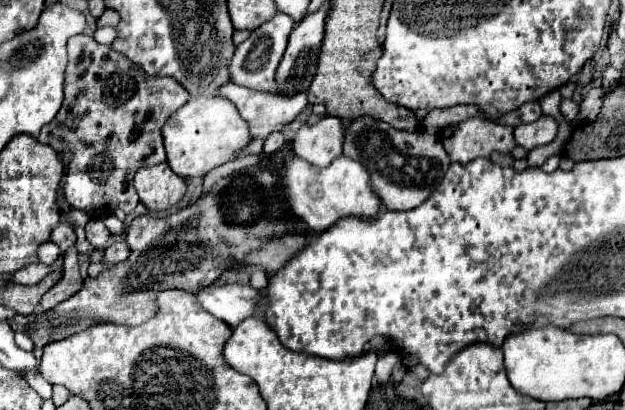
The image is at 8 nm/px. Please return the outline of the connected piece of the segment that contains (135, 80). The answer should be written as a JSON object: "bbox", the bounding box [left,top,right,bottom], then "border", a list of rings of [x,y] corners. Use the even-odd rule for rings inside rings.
{"bbox":[37,35,189,219],"border":[[[89,35],[71,37],[67,49],[69,65],[65,73],[65,101],[55,119],[41,129],[37,139],[51,145],[59,155],[65,151],[71,153],[71,159],[65,163],[63,195],[73,209],[81,209],[95,219],[105,217],[115,209],[131,213],[139,203],[137,191],[133,187],[133,175],[139,167],[165,161],[161,127],[173,111],[187,103],[189,93],[183,89],[183,85],[179,85],[177,79],[147,75],[141,67],[131,63],[131,59],[119,55],[109,45],[99,45]]]}

